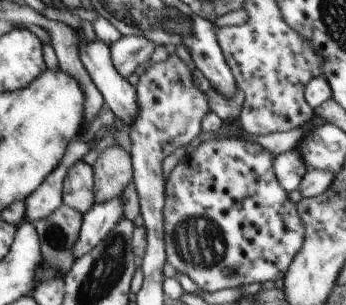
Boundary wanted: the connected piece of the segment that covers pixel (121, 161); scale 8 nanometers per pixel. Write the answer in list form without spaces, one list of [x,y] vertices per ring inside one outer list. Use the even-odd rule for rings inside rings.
[[[117,143],[101,153],[94,167],[96,204],[123,197],[134,182],[134,157]]]

